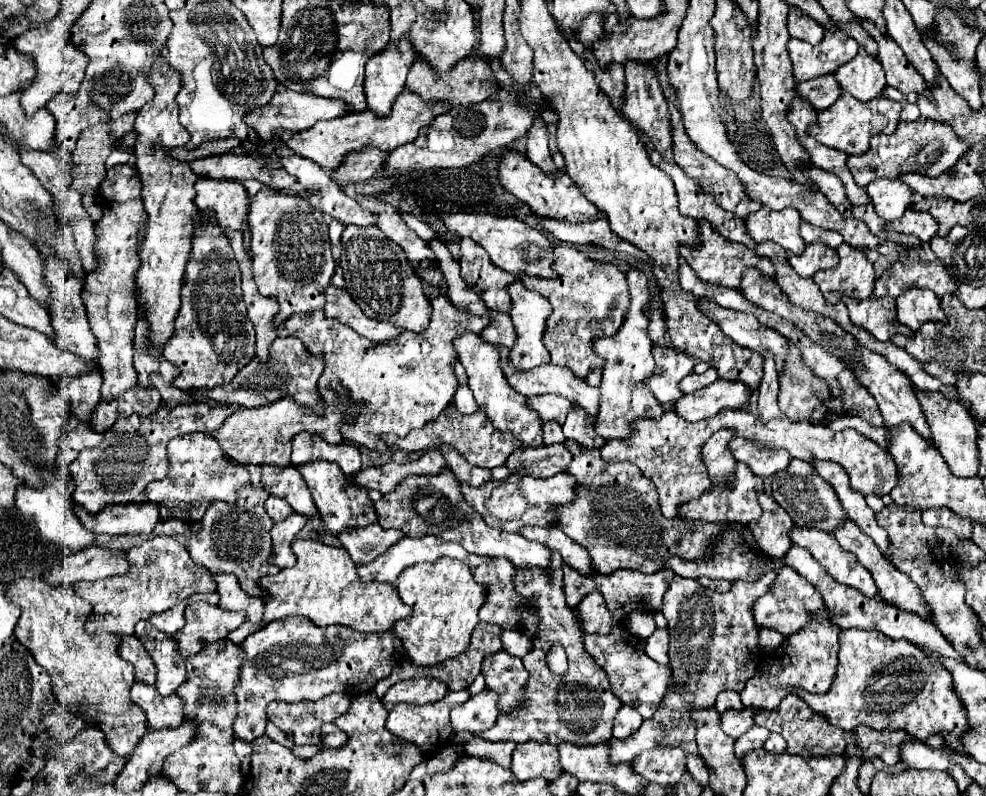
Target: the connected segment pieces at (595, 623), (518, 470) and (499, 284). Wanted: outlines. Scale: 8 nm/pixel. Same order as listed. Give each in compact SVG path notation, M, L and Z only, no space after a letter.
M591 592L589 596L585 596L581 600L581 604L577 606L577 612L581 614L583 618L583 630L585 632L601 632L601 634L609 634L611 626L617 624L607 606L605 606L605 600L599 592Z
M551 444L541 448L519 448L507 460L507 468L519 476L549 478L557 472L565 472L571 462L571 452L565 444Z
M463 238L461 240L461 258L459 258L459 264L461 264L461 278L469 284L469 288L473 288L483 298L483 302L485 302L485 306L489 310L499 310L499 312L505 312L505 314L511 312L511 300L509 300L507 286L513 284L513 280L515 280L513 274L497 268L489 260L489 254L479 244L475 244L471 238Z

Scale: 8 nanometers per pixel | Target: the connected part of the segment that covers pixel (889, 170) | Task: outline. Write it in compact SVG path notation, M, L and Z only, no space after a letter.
M921 116L915 122L899 122L893 134L875 134L871 140L871 148L863 154L849 156L847 166L861 188L865 188L875 178L897 180L909 172L935 178L949 166L953 166L967 152L967 148L969 146L955 136L951 126L941 126L939 122Z

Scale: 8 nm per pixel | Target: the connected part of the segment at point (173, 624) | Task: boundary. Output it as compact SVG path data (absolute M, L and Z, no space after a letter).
M185 602L173 606L169 612L155 614L149 622L151 622L153 626L157 626L159 630L167 632L167 634L175 634L175 632L179 632L179 630L183 628L183 624L185 624L185 618L183 618L183 606L185 606Z

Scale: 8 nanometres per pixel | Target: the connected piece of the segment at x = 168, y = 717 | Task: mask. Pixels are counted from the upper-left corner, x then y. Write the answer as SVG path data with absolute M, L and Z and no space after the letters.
M135 682L131 688L131 700L147 714L149 726L155 730L179 728L185 720L185 714L183 714L185 702L175 694L161 696L157 688Z

